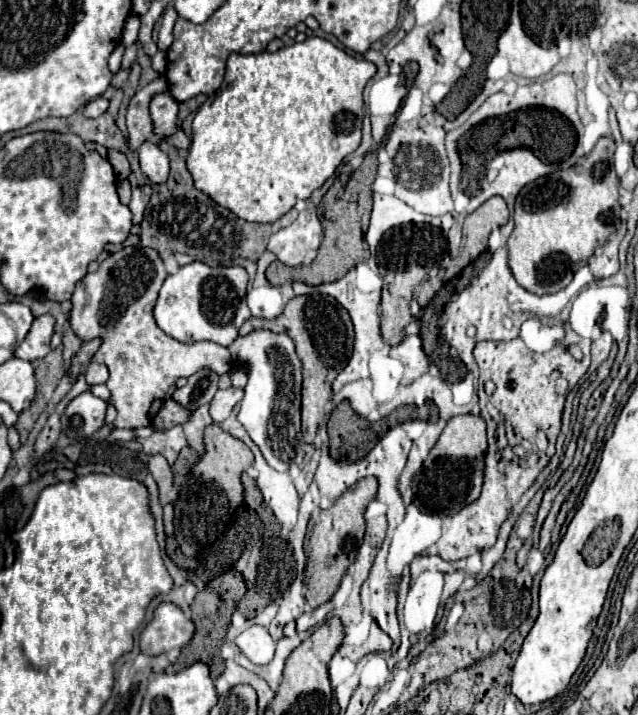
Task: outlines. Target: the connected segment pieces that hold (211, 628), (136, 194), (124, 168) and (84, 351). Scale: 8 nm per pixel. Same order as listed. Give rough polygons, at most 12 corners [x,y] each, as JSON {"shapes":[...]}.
{"shapes":[[[227,570],[193,604],[195,634],[177,668],[205,662],[211,678],[245,582]],[[137,186],[129,208],[133,212],[133,226],[143,218],[151,196],[151,186]],[[111,150],[109,162],[119,180],[131,174],[129,162],[121,152]],[[99,340],[83,342],[79,354],[73,358],[71,374],[77,378],[81,362],[91,360]]]}

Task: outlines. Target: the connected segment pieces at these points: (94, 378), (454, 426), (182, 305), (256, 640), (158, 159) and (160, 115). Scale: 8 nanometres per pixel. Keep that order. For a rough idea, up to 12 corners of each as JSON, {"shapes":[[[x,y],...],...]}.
{"shapes":[[[91,362],[85,372],[89,386],[105,384],[109,370],[105,364]],[[451,418],[423,462],[419,510],[455,514],[477,500],[487,434]],[[181,266],[153,310],[179,342],[229,346],[251,316],[241,266]],[[251,626],[235,638],[253,664],[273,658],[275,642],[267,628]],[[153,140],[139,148],[143,174],[155,184],[165,182],[169,158]],[[169,90],[151,98],[151,118],[159,136],[169,136],[179,104]]]}

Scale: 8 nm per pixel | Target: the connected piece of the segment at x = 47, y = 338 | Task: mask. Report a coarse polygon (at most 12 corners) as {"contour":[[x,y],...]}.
{"contour":[[35,318],[15,348],[21,360],[45,358],[51,350],[55,318]]}

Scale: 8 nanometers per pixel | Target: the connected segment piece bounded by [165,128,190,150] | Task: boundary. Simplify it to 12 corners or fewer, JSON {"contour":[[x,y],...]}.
{"contour":[[181,128],[165,142],[187,150],[190,141]]}

